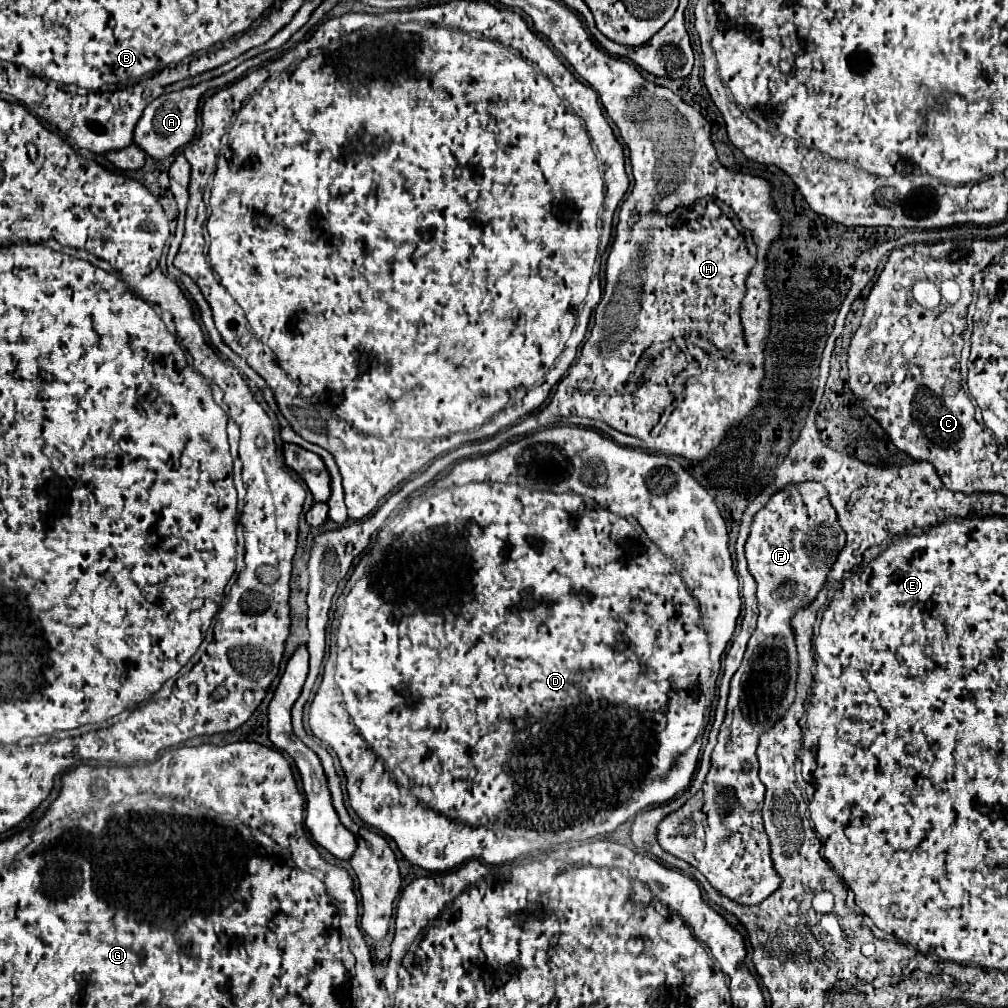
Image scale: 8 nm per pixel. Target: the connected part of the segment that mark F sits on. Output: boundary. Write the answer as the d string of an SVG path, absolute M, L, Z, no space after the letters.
M798 482L798 484L784 486L768 500L768 504L762 510L756 512L750 524L750 534L744 550L746 550L748 570L758 584L758 594L756 594L758 610L760 610L758 626L748 642L744 660L730 682L726 718L720 726L718 744L712 750L712 766L704 780L702 790L694 794L682 808L668 814L658 824L656 838L666 852L696 866L722 896L744 906L756 906L780 886L780 876L774 870L770 858L770 842L762 824L764 784L758 778L756 746L760 734L772 728L776 720L780 720L780 716L788 710L788 706L796 696L798 654L796 654L794 634L790 628L790 616L798 608L808 606L822 590L826 582L826 574L836 562L840 550L844 548L844 542L846 542L846 534L840 528L836 510L828 500L828 490L818 482Z

